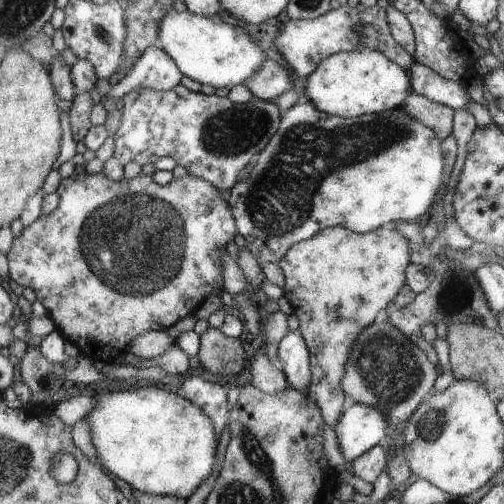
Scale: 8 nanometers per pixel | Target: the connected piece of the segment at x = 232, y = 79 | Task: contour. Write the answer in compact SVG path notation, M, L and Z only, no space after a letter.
M174 8L162 18L158 28L156 46L166 51L181 69L183 75L208 84L212 88L234 88L254 76L266 60L266 52L244 28L230 26L218 18L204 18L190 11L178 12Z

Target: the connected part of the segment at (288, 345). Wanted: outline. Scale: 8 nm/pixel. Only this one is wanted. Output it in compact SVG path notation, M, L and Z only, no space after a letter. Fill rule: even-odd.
M297 330L289 332L280 340L277 348L277 359L288 379L288 384L308 398L306 390L308 390L310 380L312 380L309 350L306 341Z

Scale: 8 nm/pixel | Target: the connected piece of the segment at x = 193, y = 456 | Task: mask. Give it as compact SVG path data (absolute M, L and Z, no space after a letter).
M156 384L132 391L102 392L88 420L101 466L126 489L190 498L214 470L220 434L205 412Z

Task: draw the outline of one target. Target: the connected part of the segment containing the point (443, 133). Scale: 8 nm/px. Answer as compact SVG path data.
M410 92L409 98L398 110L404 110L414 120L422 122L426 128L434 130L438 138L445 139L452 134L454 109L432 102L425 96Z

